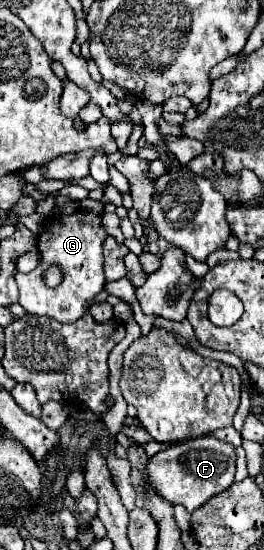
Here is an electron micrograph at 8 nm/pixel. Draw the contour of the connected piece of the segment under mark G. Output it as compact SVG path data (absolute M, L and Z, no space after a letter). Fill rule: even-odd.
M78 210L70 216L48 218L42 224L42 232L38 236L38 252L40 264L28 274L16 274L16 284L20 288L18 304L24 306L34 316L50 316L56 322L76 322L82 318L92 300L100 294L106 284L104 278L104 258L102 258L102 242L106 232L102 228L102 218L94 212ZM58 264L64 270L64 282L58 288L46 288L40 280L40 272L48 266Z

